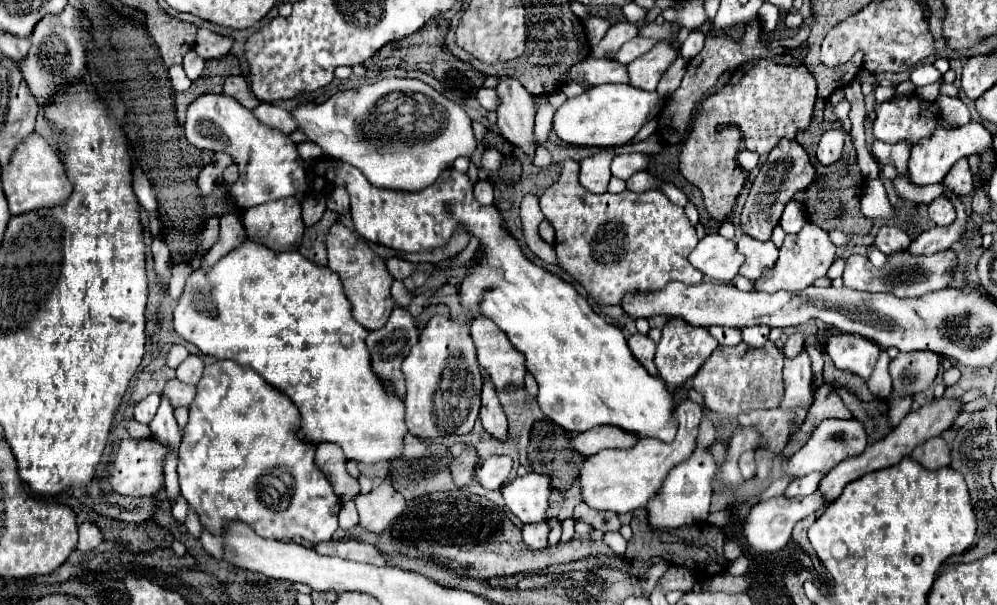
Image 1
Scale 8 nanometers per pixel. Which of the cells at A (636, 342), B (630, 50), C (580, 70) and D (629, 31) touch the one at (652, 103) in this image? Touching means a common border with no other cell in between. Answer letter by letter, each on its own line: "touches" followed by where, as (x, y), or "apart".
A: apart
B: apart
C: touches (610, 82)
D: apart

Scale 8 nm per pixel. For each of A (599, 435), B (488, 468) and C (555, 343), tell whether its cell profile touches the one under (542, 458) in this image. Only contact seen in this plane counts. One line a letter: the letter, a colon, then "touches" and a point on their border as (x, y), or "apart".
A: touches (574, 449)
B: apart
C: touches (557, 425)

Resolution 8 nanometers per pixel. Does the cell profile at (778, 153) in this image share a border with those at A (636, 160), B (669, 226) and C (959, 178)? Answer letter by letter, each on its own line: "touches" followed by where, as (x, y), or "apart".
A: apart
B: apart
C: apart

